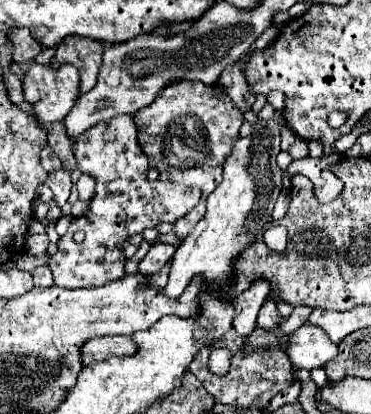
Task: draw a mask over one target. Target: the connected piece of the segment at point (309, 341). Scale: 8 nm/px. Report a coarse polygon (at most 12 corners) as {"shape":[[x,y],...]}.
{"shape":[[304,324],[290,336],[286,354],[296,370],[322,368],[338,346]]}

